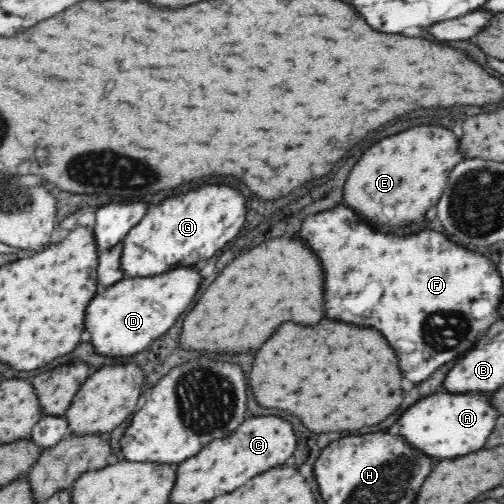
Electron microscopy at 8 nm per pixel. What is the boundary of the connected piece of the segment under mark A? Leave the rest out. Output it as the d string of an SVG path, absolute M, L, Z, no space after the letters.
M436 392L432 396L426 396L418 400L414 406L410 406L398 420L402 438L422 450L424 454L432 458L458 458L470 452L476 452L484 448L488 436L492 434L494 426L499 419L498 412L486 394L450 394L450 392Z

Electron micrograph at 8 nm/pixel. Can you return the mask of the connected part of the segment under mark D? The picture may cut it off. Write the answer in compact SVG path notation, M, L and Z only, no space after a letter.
M176 266L156 276L125 276L122 280L104 288L86 310L86 330L92 334L92 345L104 356L132 356L148 348L148 342L156 340L170 330L194 302L200 288L200 272L194 266Z

